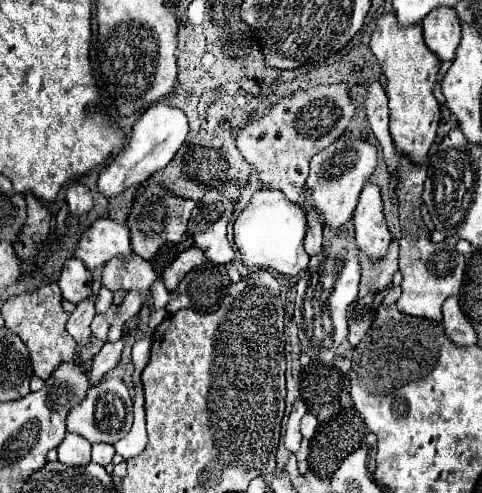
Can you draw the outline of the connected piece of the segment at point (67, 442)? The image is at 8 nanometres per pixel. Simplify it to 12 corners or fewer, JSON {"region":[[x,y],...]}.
{"region":[[67,433],[57,447],[59,461],[67,467],[91,461],[91,443]]}

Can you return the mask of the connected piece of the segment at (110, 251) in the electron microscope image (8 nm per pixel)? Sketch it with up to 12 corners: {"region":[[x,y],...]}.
{"region":[[93,221],[75,247],[87,269],[129,257],[127,225]]}

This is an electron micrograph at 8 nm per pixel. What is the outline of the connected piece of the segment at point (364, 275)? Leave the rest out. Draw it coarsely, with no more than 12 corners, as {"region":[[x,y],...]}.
{"region":[[399,241],[383,259],[359,253],[359,297],[391,285],[397,271]]}

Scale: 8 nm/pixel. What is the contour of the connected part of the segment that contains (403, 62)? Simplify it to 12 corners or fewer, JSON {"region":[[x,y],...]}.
{"region":[[377,19],[371,51],[387,77],[389,133],[423,165],[435,141],[441,61],[421,25]]}

